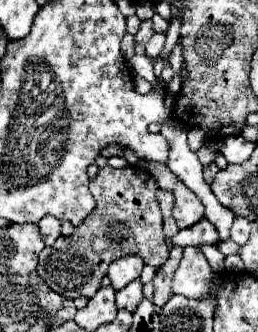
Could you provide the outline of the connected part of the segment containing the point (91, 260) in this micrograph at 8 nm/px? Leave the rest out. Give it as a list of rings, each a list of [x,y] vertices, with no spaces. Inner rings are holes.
[[[105,166],[89,182],[89,190],[97,202],[95,212],[71,236],[61,236],[53,246],[45,246],[39,254],[37,274],[57,294],[65,298],[91,298],[107,276],[113,260],[127,254],[137,254],[145,264],[159,268],[169,258],[165,244],[161,208],[157,202],[157,182],[141,166],[111,168]]]

